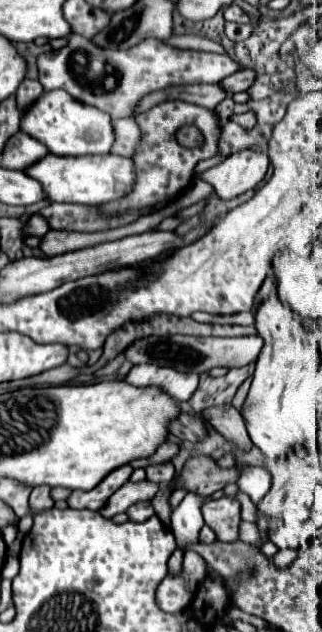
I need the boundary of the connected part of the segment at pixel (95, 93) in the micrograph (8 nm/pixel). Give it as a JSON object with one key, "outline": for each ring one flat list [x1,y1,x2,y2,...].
{"outline":[[71,34,65,48,41,54,37,58,37,68,39,82,47,92,61,88,75,100,107,112,111,118,133,118,133,108,139,98,153,90,163,90,177,84,215,84,221,82,225,76,241,70,239,64,227,54,179,50,155,38,147,38,129,50,105,50,95,46,91,40,75,34]]}

